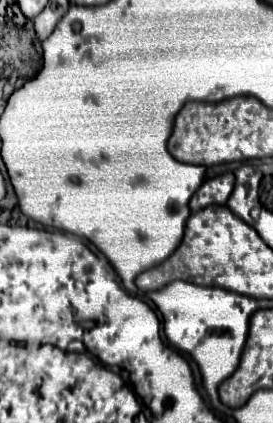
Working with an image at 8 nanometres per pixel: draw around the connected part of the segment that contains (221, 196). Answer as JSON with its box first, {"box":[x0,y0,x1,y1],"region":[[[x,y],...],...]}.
{"box":[190,173,234,211],"region":[[[224,173],[204,181],[190,199],[190,211],[204,209],[206,205],[226,205],[232,189],[234,189],[234,173]]]}

